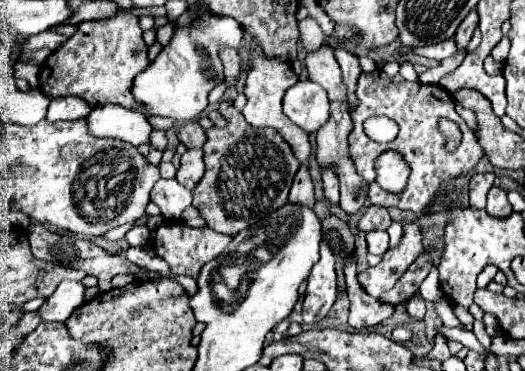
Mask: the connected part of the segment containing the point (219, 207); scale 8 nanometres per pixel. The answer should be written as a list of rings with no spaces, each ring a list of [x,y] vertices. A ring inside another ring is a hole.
[[[222,103],[218,111],[228,125],[206,131],[208,141],[202,147],[206,173],[192,189],[192,205],[210,229],[234,237],[238,231],[258,223],[258,219],[266,219],[266,215],[288,201],[288,191],[300,161],[278,131],[250,127],[232,103]]]

